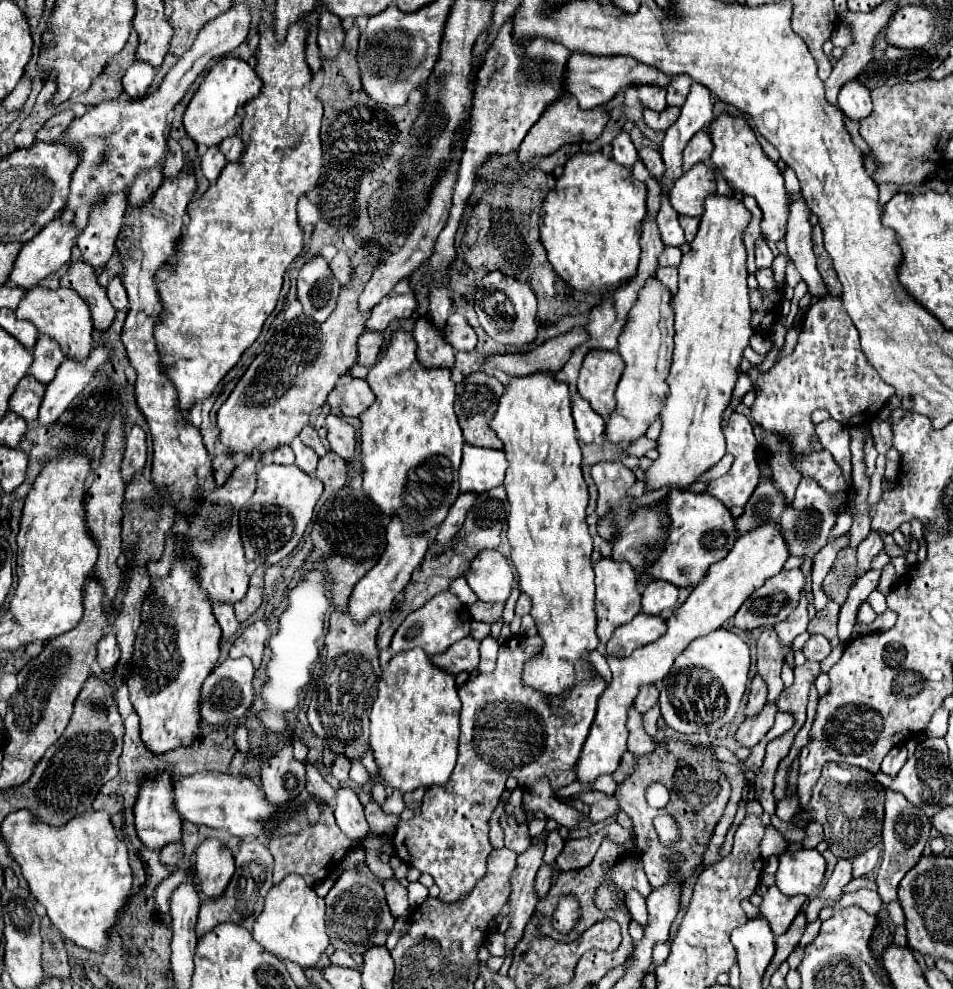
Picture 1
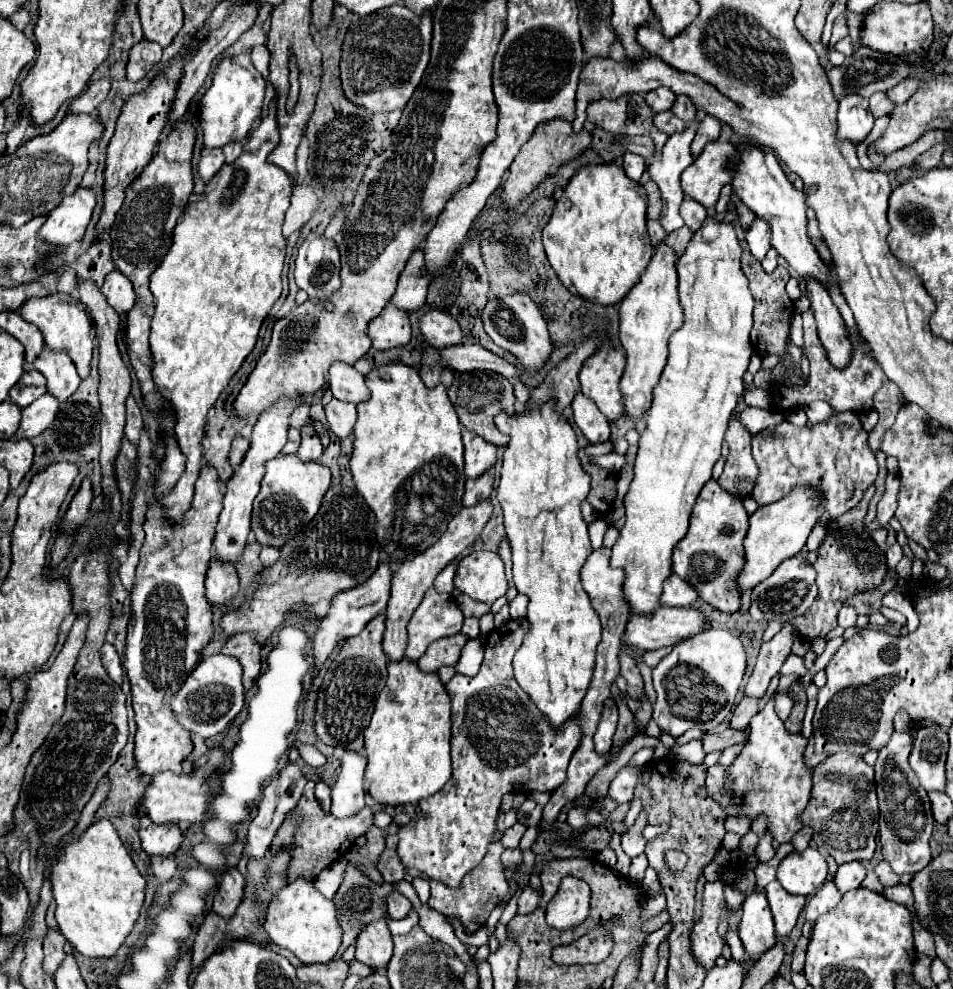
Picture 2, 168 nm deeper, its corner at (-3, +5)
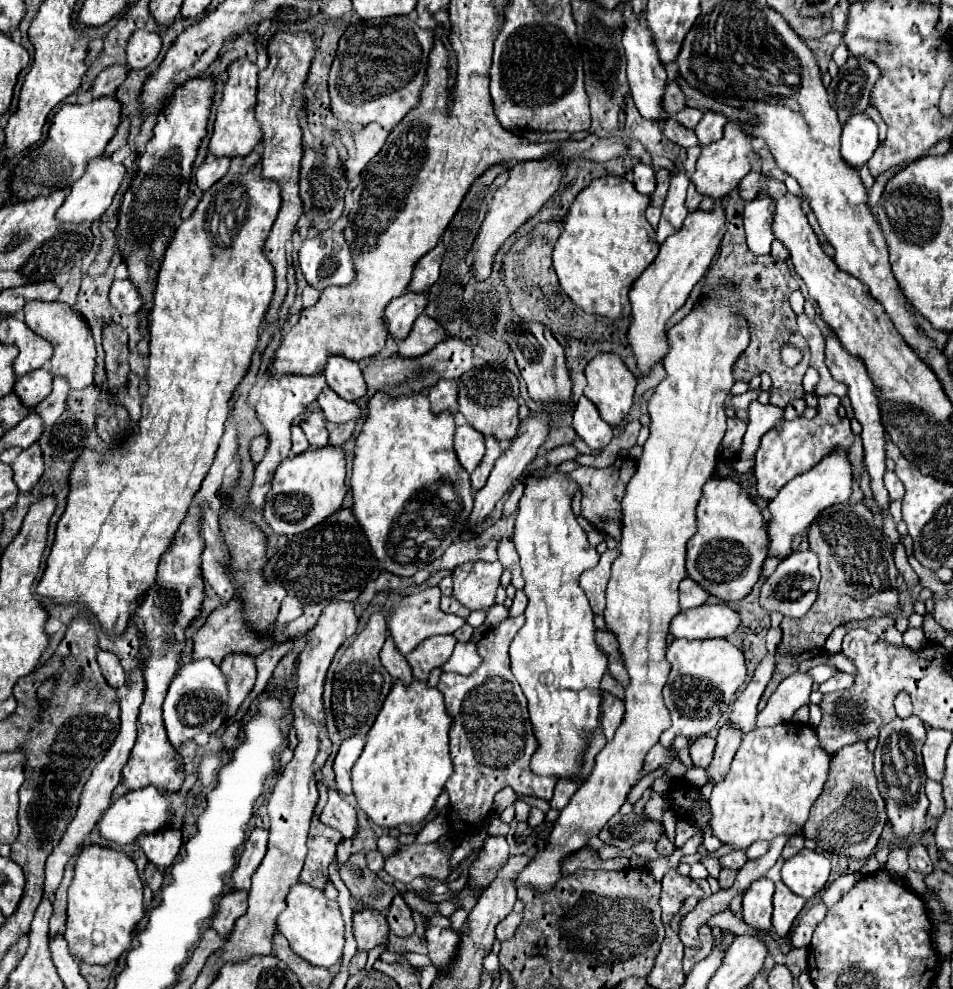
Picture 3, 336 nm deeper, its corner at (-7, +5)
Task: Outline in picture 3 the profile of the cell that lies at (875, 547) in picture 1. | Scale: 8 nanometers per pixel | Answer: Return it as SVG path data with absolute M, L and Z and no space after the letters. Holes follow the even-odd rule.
M886 472L884 474L884 486L890 494L890 500L900 500L904 496L904 486L900 482L900 478L894 472Z

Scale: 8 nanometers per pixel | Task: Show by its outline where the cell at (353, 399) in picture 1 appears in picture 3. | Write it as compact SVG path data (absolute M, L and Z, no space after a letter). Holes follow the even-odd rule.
M332 356L324 368L324 376L328 386L344 400L354 402L366 392L366 382L362 378L358 362L352 362L344 356Z

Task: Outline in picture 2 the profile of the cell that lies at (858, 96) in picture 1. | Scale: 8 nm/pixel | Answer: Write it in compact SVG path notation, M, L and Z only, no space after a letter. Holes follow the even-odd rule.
M848 94L840 100L838 110L838 138L848 138L854 144L866 140L874 124L874 118L868 108L868 100L858 94Z

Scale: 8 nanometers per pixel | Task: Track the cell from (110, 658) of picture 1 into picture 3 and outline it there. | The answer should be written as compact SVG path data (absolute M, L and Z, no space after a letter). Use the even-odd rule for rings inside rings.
M102 650L98 654L98 666L102 670L102 676L106 678L106 682L114 690L118 690L118 688L122 688L126 684L126 674L124 674L124 668L122 668L122 664L120 664L120 660L118 660L116 654Z

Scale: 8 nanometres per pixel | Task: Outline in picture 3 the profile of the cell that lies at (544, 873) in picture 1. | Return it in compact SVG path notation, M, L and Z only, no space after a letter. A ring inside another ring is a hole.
M510 914L510 916L506 916L506 920L502 920L502 922L496 926L496 938L498 938L500 942L512 938L514 932L516 932L516 928L518 928L518 924L520 924L520 920L522 920L522 914Z

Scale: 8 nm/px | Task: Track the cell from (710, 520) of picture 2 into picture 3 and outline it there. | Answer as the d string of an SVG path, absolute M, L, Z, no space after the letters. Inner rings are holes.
M712 478L702 488L702 498L698 502L696 520L698 520L696 522L696 534L688 540L688 554L686 554L688 578L684 578L680 582L680 608L682 610L698 608L708 600L710 594L724 600L724 602L742 600L744 596L750 594L752 586L758 582L760 572L762 572L762 564L768 558L768 522L762 518L762 510L750 498L750 494L740 484L736 484L734 480Z

